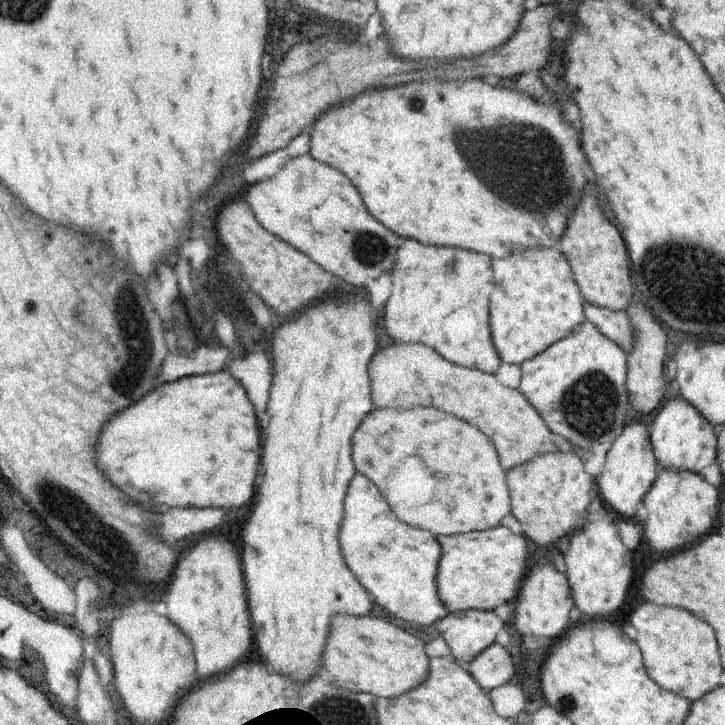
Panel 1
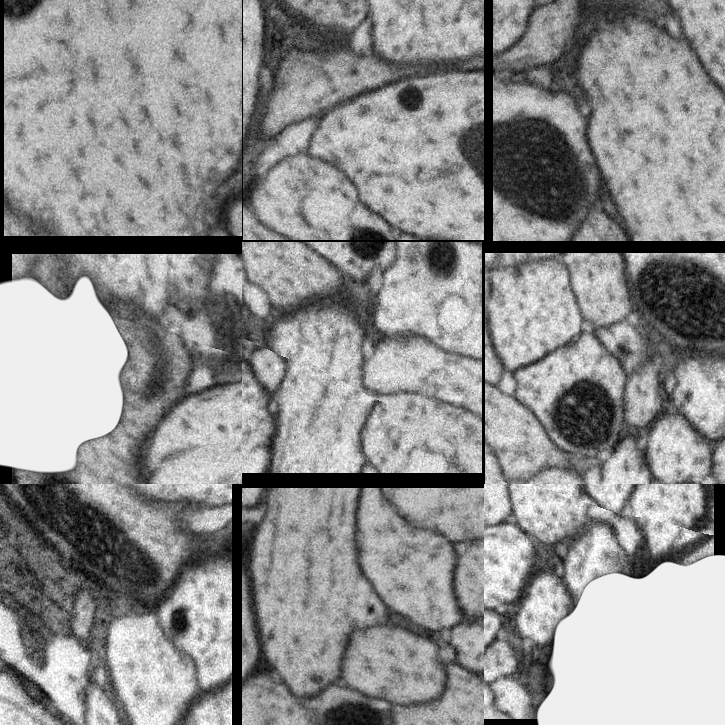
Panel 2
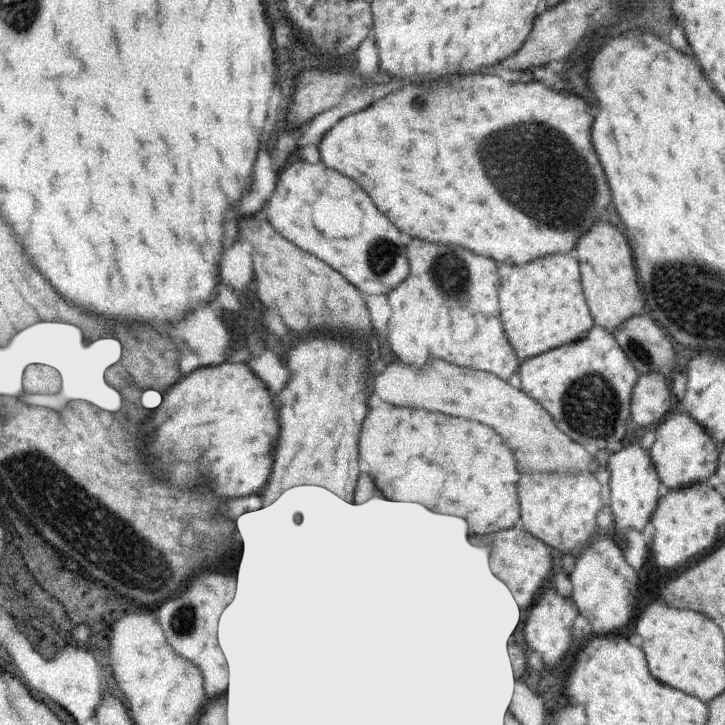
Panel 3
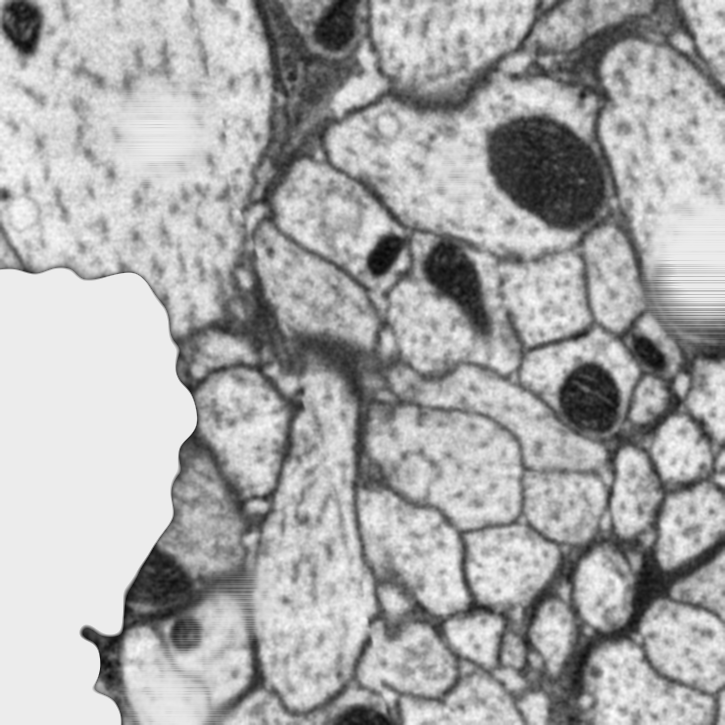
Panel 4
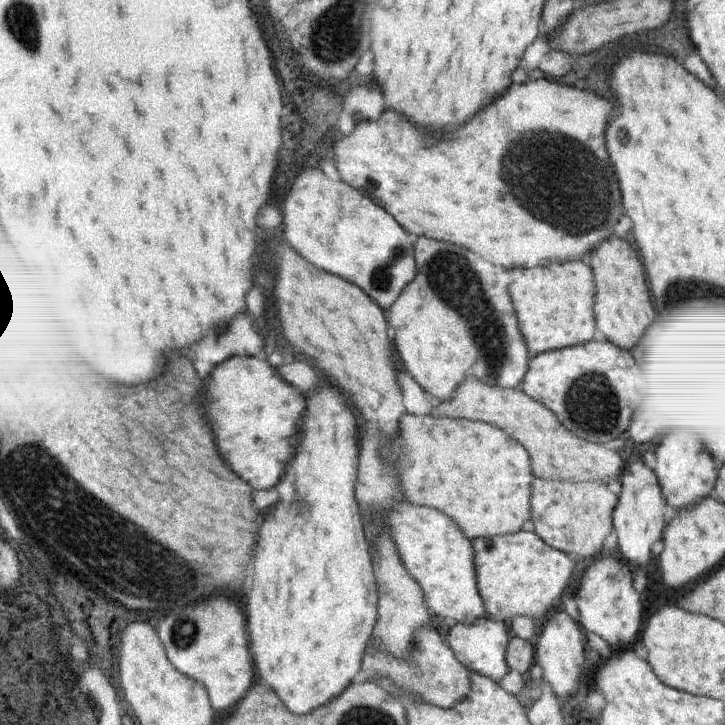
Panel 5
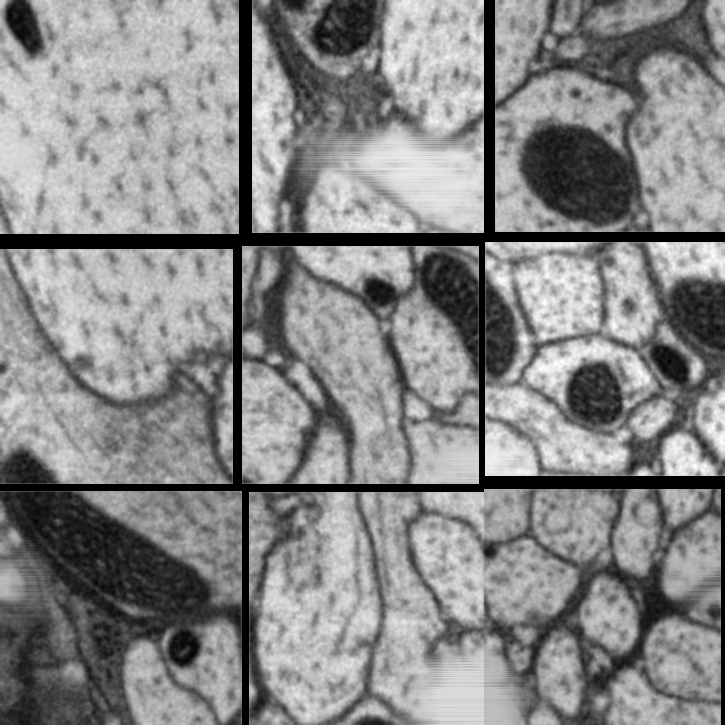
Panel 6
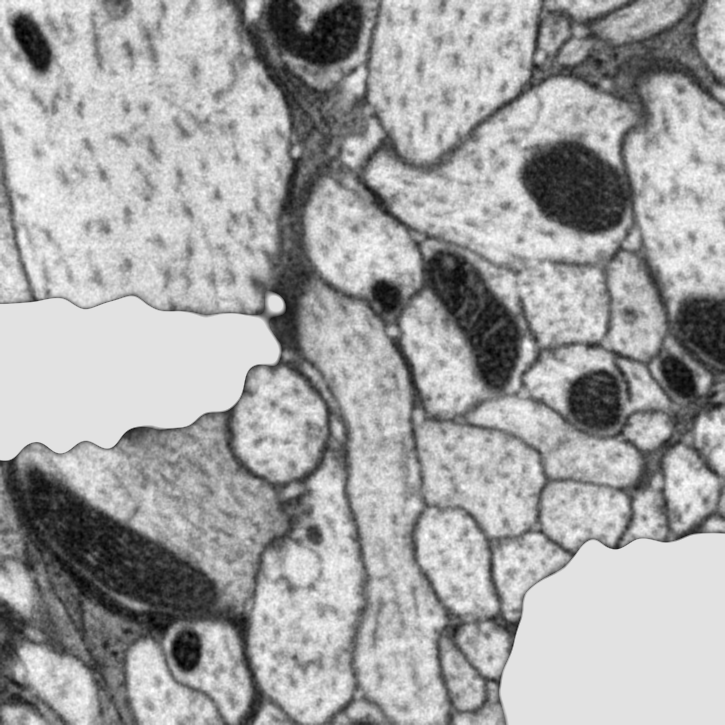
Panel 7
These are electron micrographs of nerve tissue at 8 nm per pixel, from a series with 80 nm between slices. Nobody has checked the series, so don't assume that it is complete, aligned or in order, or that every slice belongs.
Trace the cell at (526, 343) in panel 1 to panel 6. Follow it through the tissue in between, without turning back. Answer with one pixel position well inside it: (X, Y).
(564, 296)

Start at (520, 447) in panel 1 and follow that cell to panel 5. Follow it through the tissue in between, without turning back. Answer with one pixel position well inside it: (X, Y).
(558, 455)

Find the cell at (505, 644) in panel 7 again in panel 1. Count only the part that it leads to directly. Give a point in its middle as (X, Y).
(468, 634)

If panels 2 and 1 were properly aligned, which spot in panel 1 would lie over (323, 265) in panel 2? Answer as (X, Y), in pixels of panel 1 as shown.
(332, 278)

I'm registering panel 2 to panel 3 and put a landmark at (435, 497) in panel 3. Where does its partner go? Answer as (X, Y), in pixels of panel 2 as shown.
(442, 503)

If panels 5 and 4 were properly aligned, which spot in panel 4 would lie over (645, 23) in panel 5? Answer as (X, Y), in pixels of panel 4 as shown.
(643, 16)

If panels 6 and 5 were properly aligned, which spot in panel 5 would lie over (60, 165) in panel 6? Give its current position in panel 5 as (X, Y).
(63, 173)

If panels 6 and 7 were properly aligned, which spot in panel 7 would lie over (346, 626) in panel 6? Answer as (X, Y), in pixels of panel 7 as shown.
(339, 618)

